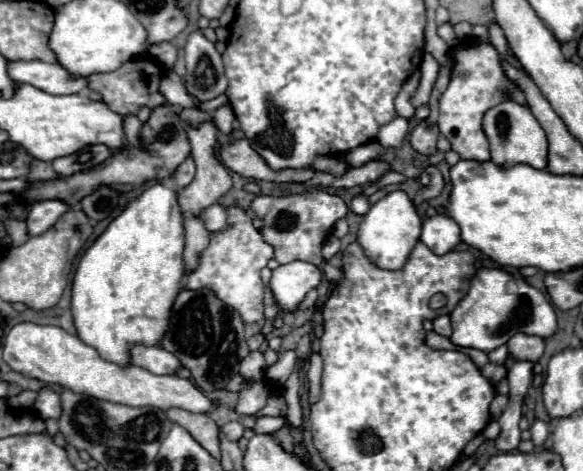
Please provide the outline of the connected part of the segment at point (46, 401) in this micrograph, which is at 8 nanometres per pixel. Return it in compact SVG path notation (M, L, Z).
M49 388L39 390L39 398L35 400L33 410L35 410L35 414L41 416L43 420L49 420L49 418L59 420L59 416L61 416L61 400L59 400L57 392L53 392L53 390L49 390Z

